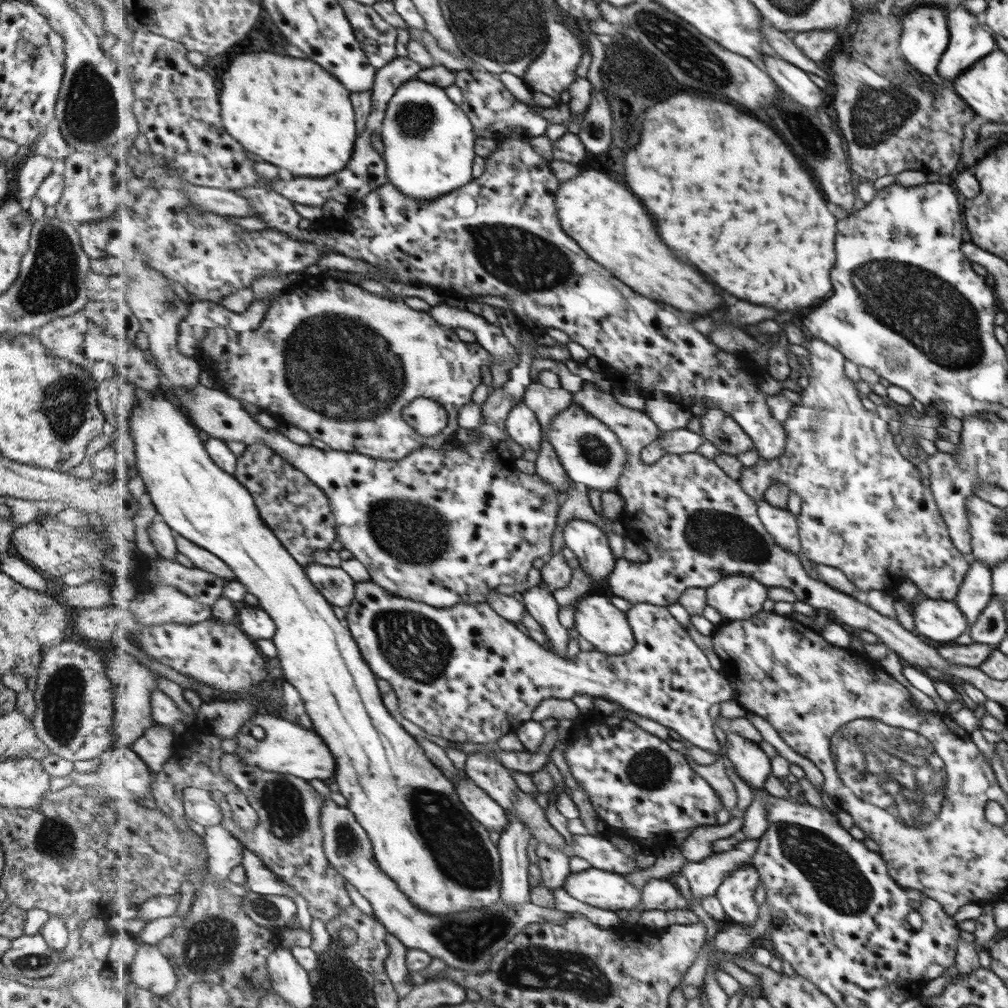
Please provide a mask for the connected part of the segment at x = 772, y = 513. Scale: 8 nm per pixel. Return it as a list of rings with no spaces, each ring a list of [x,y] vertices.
[[[766,500],[758,503],[760,519],[775,539],[775,542],[791,554],[800,552],[799,528],[795,515],[791,515],[785,508],[771,506]]]

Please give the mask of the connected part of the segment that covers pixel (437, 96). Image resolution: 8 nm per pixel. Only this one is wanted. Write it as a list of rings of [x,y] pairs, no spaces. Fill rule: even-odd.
[[[415,78],[398,88],[386,108],[383,126],[379,129],[384,140],[384,159],[387,163],[389,182],[401,192],[418,200],[438,200],[442,196],[460,189],[474,179],[476,153],[476,131],[469,115],[445,92],[444,87]]]

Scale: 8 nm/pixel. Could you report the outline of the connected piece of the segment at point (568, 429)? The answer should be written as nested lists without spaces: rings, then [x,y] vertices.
[[[572,403],[569,408],[563,409],[553,417],[546,435],[555,447],[561,464],[574,482],[603,492],[616,491],[620,476],[624,473],[628,462],[628,454],[618,434],[610,426],[580,404]]]

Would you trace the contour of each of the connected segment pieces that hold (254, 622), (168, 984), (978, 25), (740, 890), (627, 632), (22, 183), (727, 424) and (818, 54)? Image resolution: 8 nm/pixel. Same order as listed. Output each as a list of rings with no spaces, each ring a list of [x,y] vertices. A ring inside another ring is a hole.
[[[246,606],[237,611],[239,626],[254,640],[271,640],[276,636],[277,625],[273,617],[259,606]]]
[[[141,943],[129,970],[135,990],[152,990],[161,997],[169,997],[179,988],[176,967],[158,945]]]
[[[963,6],[949,11],[949,54],[936,66],[936,73],[945,80],[953,81],[964,69],[991,53],[996,48],[996,38],[985,30],[980,18],[972,15]]]
[[[745,864],[729,875],[718,888],[716,895],[720,898],[728,917],[734,924],[749,927],[753,926],[755,920],[759,918],[759,904],[755,902],[755,890],[759,888],[759,882],[762,882],[762,878],[756,868],[752,864]]]
[[[588,593],[576,606],[575,629],[585,640],[592,643],[592,646],[607,654],[627,654],[636,648],[636,635],[632,629],[628,613],[619,610],[611,604],[610,598],[596,593]]]
[[[32,152],[27,156],[23,166],[17,172],[17,190],[15,200],[26,205],[28,200],[36,193],[41,181],[51,172],[53,160]]]
[[[707,408],[699,419],[702,435],[719,451],[737,456],[755,447],[745,429],[723,409]]]
[[[809,30],[797,33],[792,43],[815,64],[822,64],[831,56],[838,36],[837,30]]]

